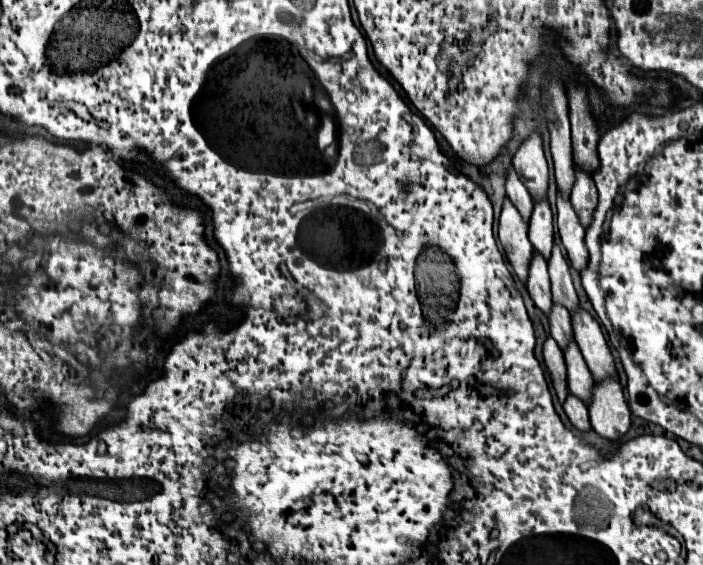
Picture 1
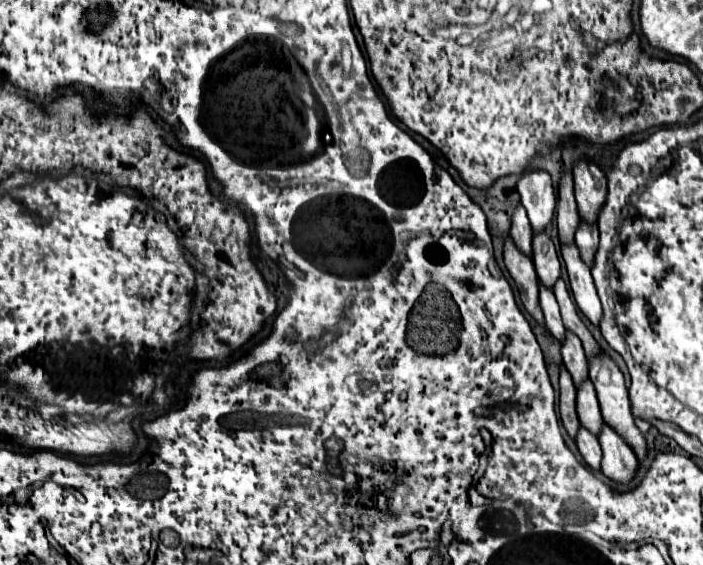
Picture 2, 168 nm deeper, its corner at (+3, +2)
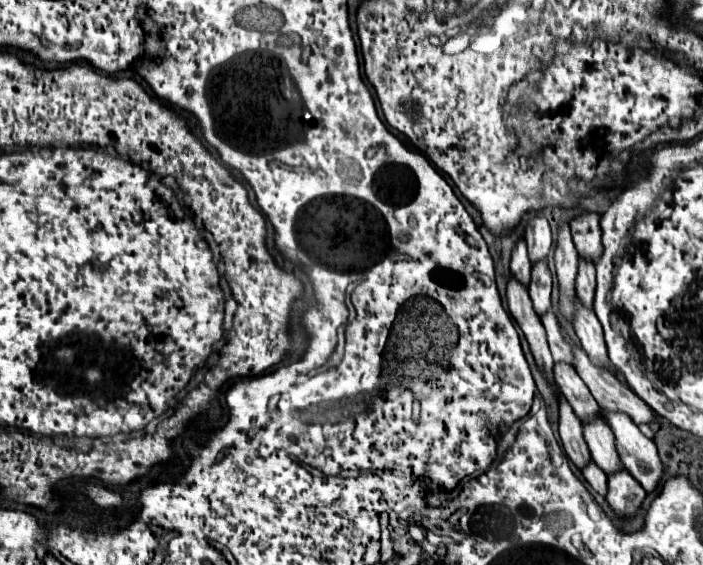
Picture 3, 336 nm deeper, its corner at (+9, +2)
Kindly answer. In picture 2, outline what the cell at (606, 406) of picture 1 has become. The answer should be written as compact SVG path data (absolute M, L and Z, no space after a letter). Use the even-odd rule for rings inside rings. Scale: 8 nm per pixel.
M606 422L602 424L598 440L602 446L604 476L608 476L610 480L616 480L616 482L630 482L636 472L636 466L638 466L636 454L630 448L630 444Z

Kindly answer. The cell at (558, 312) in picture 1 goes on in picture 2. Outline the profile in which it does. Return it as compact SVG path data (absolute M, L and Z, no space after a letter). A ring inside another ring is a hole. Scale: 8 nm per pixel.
M566 330L564 342L562 342L562 362L568 368L568 372L572 374L572 380L576 386L578 386L578 382L584 382L584 378L588 378L588 364L586 364L582 342L570 330Z

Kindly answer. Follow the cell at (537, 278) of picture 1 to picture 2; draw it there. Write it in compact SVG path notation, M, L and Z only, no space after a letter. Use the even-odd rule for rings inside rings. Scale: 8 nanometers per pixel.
M542 282L538 284L540 286L540 308L544 312L544 322L546 322L546 328L562 342L564 340L564 324L562 324L562 318L560 318L560 310L558 310L558 302L552 294L552 290L548 286L542 286Z

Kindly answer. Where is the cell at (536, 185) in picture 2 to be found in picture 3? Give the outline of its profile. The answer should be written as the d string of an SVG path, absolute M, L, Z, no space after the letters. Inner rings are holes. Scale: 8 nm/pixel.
M544 216L532 218L526 226L524 240L526 240L526 246L528 246L530 264L546 262L546 256L548 256L550 246L552 246L552 234L550 234L548 220Z

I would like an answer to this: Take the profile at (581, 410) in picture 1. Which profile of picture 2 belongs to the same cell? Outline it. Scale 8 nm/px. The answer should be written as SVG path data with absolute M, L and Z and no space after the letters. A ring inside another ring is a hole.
M580 426L578 434L576 434L576 444L578 444L578 450L580 450L584 462L592 470L598 470L600 468L600 444L598 444L598 438L590 430Z

